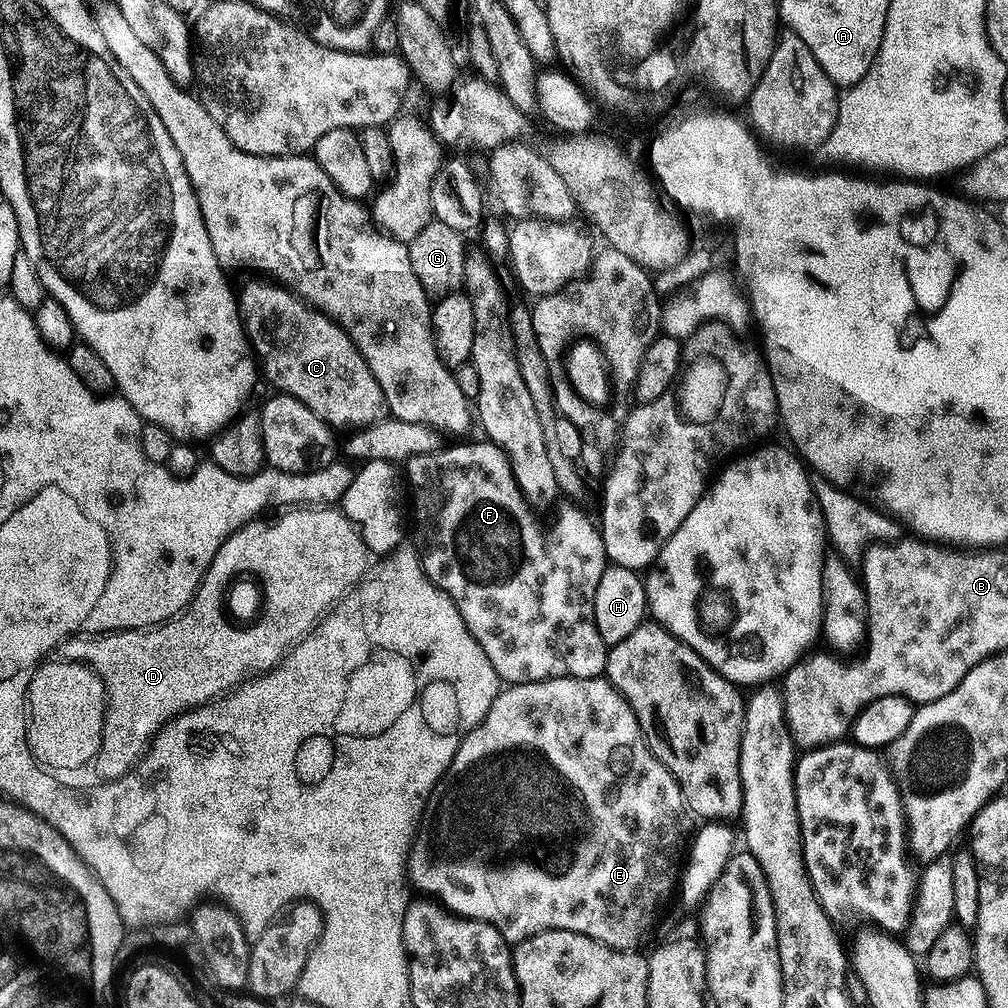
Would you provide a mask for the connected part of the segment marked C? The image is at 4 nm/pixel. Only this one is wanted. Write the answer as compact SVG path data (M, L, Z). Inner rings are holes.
M264 279L246 281L244 289L238 292L244 334L262 369L263 379L265 376L277 393L298 398L302 406L314 410L314 414L333 429L367 429L369 425L364 420L336 420L332 424L336 412L328 412L328 408L332 408L332 384L344 384L348 396L352 396L352 384L356 384L356 388L372 384L372 392L380 389L354 342L330 317L301 300L295 292L271 279Z

